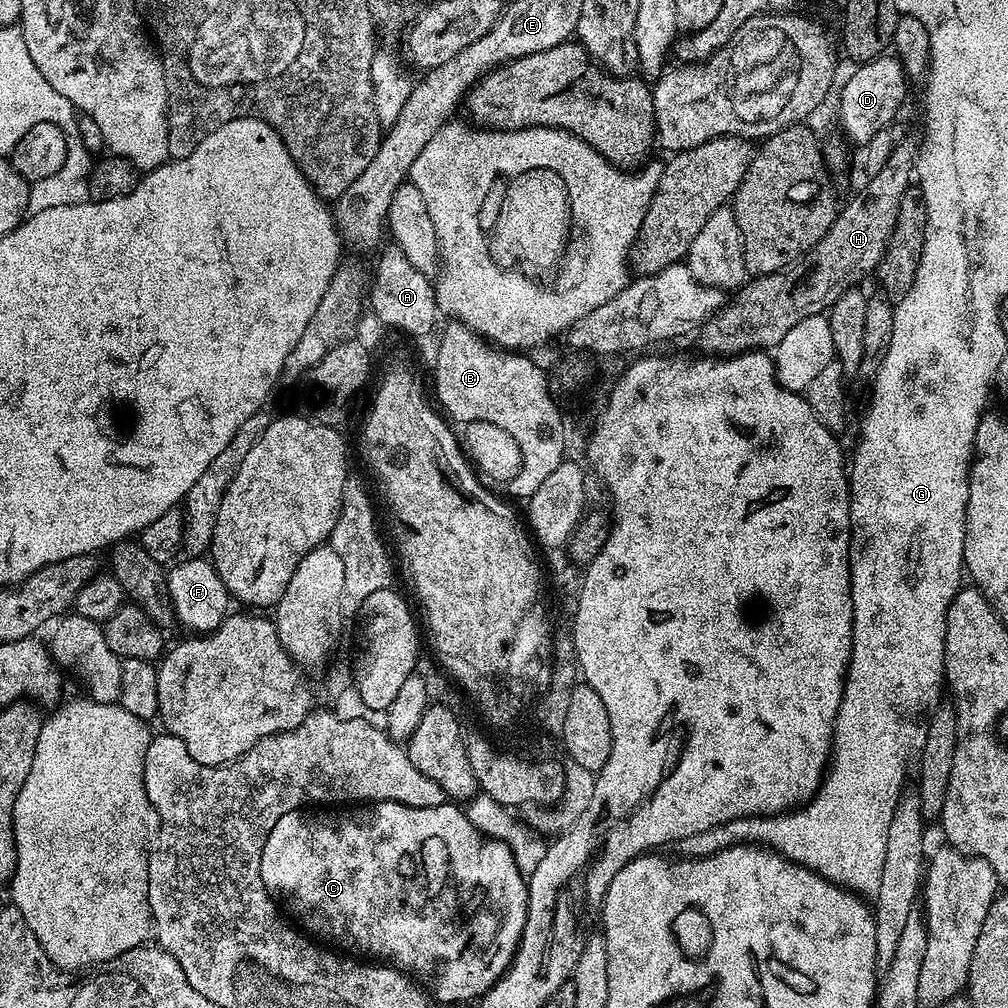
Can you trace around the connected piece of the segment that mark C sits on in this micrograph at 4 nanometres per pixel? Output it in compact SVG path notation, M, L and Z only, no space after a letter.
M381 800L371 806L349 808L352 808L349 812L340 812L344 810L297 810L290 814L282 814L282 818L274 822L274 830L270 830L266 838L266 846L262 846L262 882L268 893L279 901L283 911L309 937L341 953L351 954L356 958L367 958L372 962L383 962L385 965L398 968L409 977L419 981L433 997L436 995L444 1004L460 1004L463 1000L479 1001L480 997L493 988L497 980L504 975L504 971L512 964L514 954L520 945L522 930L526 926L528 882L525 873L521 872L516 859L512 857L510 849L501 840L493 840L490 836L480 835L480 831L470 822L467 811L452 802L446 802L442 806L415 808L405 804L395 804L389 800Z

